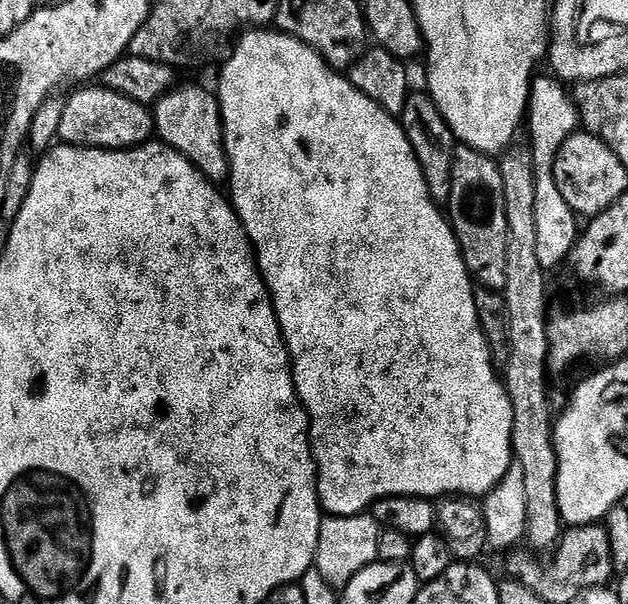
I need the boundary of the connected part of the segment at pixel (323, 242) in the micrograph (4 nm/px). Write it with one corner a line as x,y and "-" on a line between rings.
258,26
253,30
246,30
237,37
233,45
234,53
230,56
230,61
222,68
222,81
216,87
216,95
222,105
222,119
225,127
230,127
230,136
234,140
243,142
242,156
246,159
246,168
231,167
228,172
230,176
230,188
232,193
232,203
238,210
243,224
247,229
253,230
258,236
256,240
256,255
260,261
262,275
266,277
267,284
270,285
270,295
274,297
274,307
278,309
278,319
282,323
282,331
287,343
290,345
292,357
292,367
294,370
294,383
298,386
306,411
310,414
313,435
316,437
316,463
318,466
318,498
327,513
331,516
356,515
365,513
370,508
369,504
373,500
385,501
391,496
424,496
427,498
446,498
451,494
461,494
471,498
485,497
489,492
501,482
504,474
512,466
514,455
514,403
510,400
509,391
504,383
503,377
494,369
494,356
490,353
490,340
486,337
486,332
482,329
482,316
478,313
478,300
474,297
474,284
470,281
471,265
468,263
459,241
459,234
455,225
446,221
446,216
441,212
439,201
435,200
430,193
430,187
426,181
426,174
422,168
421,161
418,160
416,144
410,141
410,136
393,120
391,113
383,105
379,104
369,91
357,88
346,76
341,76
338,72
333,72
326,65
326,60
321,51
315,45
299,38
297,35
285,36
282,32
266,32
265,27

